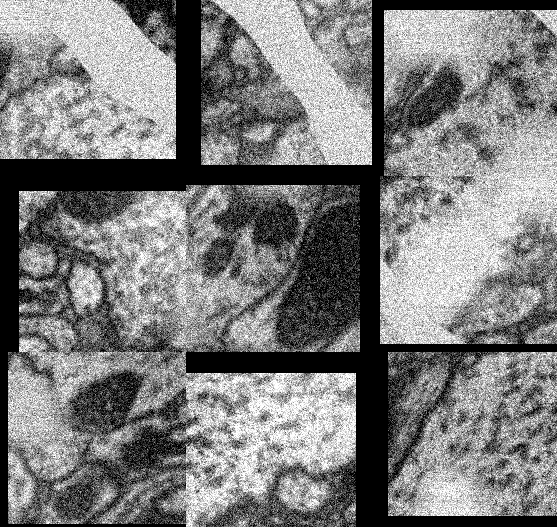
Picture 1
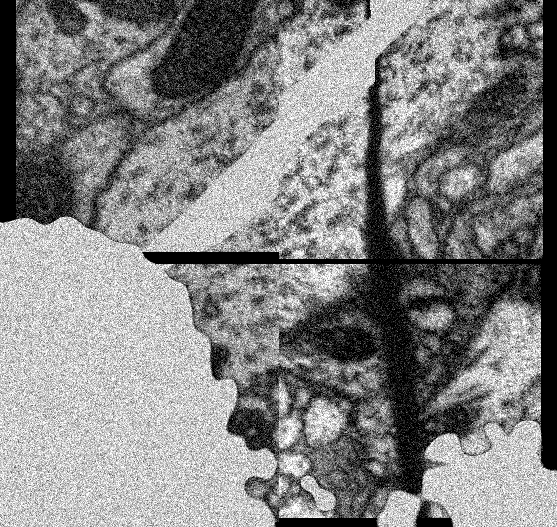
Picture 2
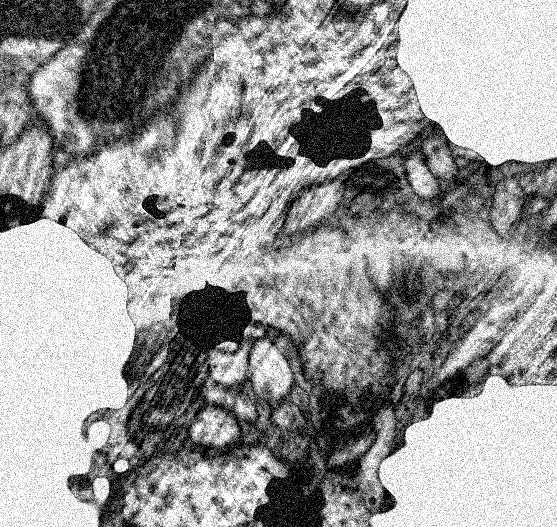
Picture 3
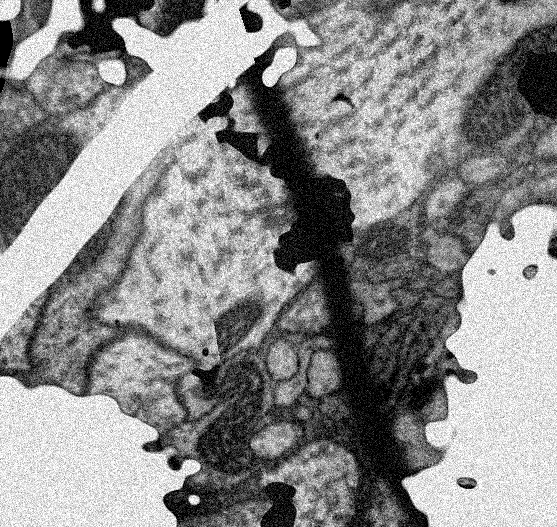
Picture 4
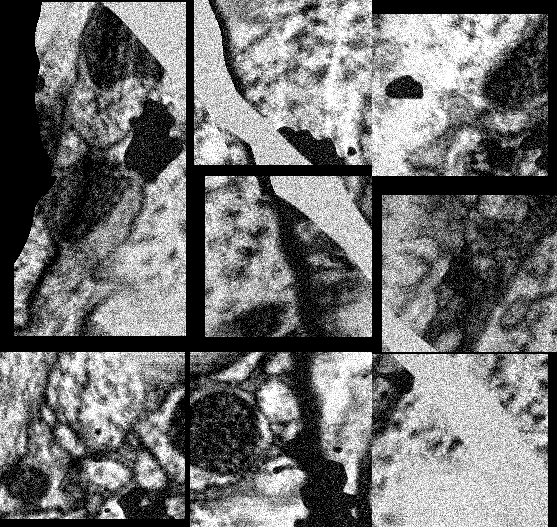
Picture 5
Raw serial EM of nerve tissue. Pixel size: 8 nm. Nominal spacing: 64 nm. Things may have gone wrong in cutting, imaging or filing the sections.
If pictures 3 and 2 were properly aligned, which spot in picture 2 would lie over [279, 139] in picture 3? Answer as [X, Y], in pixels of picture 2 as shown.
[338, 174]

